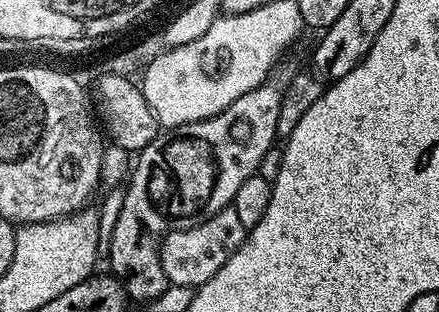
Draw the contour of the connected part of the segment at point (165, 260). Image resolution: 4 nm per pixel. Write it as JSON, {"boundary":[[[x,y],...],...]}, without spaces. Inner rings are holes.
{"boundary":[[[230,206],[192,224],[195,224],[192,228],[180,227],[168,232],[159,243],[159,257],[168,284],[196,289],[200,284],[209,282],[209,278],[213,278],[213,274],[217,274],[217,270],[225,266],[228,258],[243,245],[249,230],[241,226],[237,210]]]}

